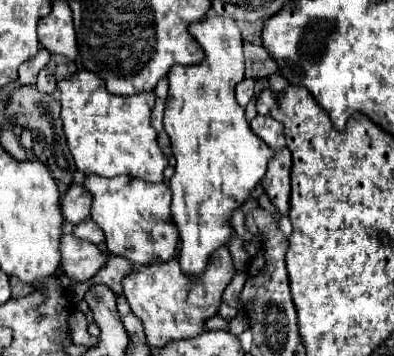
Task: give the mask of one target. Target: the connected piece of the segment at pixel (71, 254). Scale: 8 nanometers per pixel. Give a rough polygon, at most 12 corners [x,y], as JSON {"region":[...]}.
{"region":[[73,234],[61,240],[61,268],[73,282],[91,280],[107,254]]}

